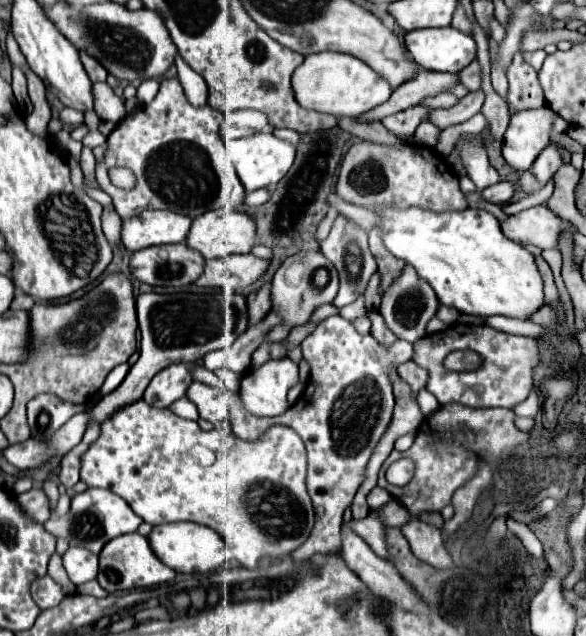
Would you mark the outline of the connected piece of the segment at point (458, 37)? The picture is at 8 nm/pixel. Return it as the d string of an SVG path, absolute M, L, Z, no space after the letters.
M451 26L423 28L405 34L405 46L411 58L427 70L461 72L477 54L475 40Z

